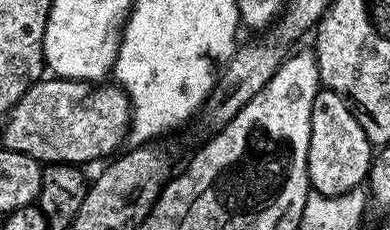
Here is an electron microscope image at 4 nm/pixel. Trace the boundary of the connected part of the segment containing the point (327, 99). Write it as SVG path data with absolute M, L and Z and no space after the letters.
M321 89L314 97L314 109L310 117L310 149L308 150L308 182L311 190L318 195L339 196L359 188L368 178L372 167L374 144L368 140L362 125L356 120L357 112L353 110L343 95L327 89Z

